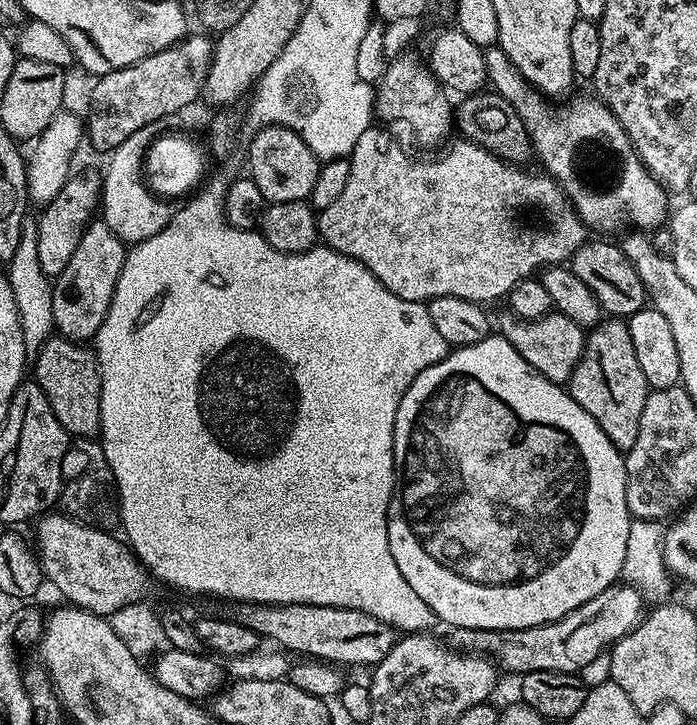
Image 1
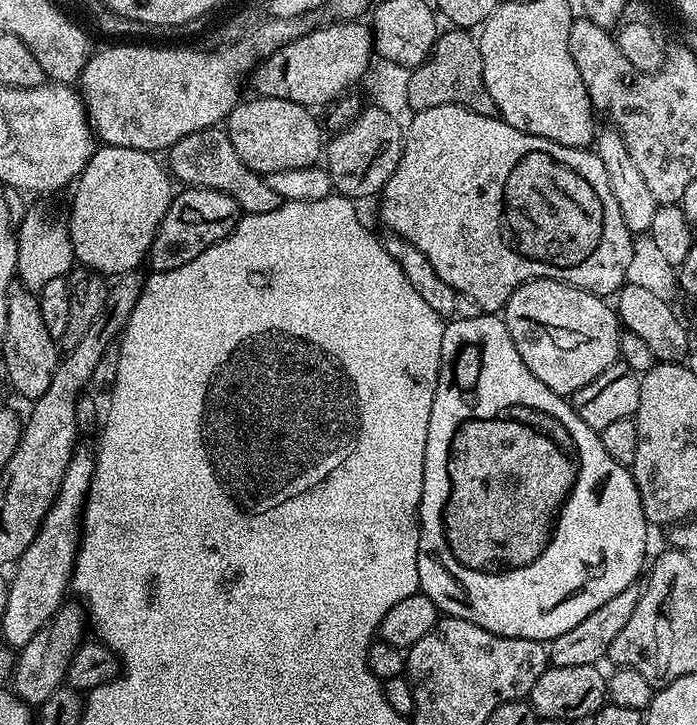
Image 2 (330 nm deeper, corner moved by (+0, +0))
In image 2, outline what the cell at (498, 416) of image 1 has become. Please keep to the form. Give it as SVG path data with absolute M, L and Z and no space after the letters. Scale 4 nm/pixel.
M475 315L468 316L465 320L449 319L442 334L442 362L438 374L438 390L434 394L434 406L430 410L430 426L426 434L426 462L420 503L420 591L435 602L443 615L466 618L466 622L474 622L482 626L482 630L490 630L499 636L550 642L558 638L558 634L566 634L566 630L578 626L578 622L582 622L586 614L594 614L594 610L598 610L598 606L605 602L610 602L614 594L622 594L622 590L641 579L650 525L644 517L642 502L631 471L614 462L610 454L606 454L606 446L602 446L599 431L586 426L586 422L578 418L565 397L559 396L554 390L550 390L550 386L534 378L526 362L522 362L522 354L518 354L518 346L514 346L514 338L510 338L510 330L499 315Z

